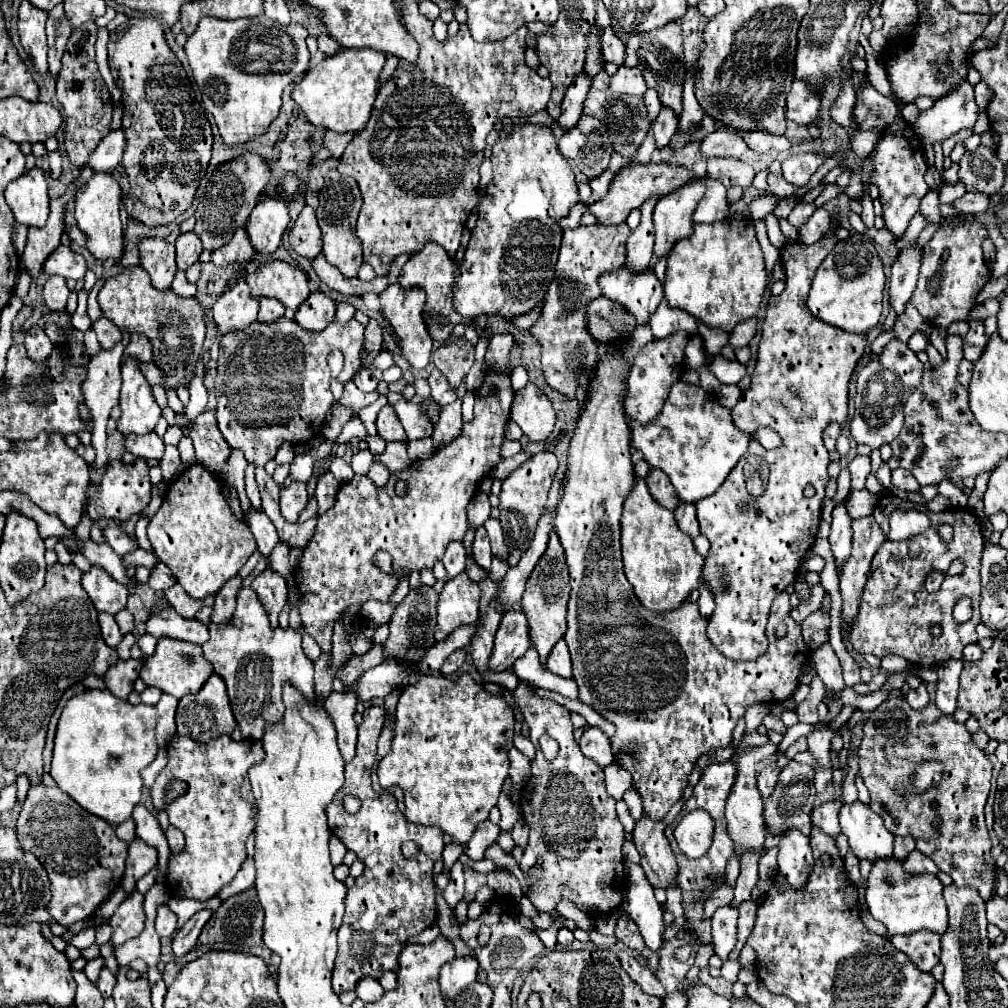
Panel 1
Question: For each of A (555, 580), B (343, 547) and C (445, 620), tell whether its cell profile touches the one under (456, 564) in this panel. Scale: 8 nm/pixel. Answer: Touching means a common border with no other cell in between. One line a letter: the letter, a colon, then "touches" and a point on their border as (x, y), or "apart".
A: apart
B: touches (447, 545)
C: touches (458, 574)

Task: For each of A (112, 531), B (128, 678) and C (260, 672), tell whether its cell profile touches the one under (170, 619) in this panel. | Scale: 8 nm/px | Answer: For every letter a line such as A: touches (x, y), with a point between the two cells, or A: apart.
A: apart
B: apart
C: touches (208, 636)

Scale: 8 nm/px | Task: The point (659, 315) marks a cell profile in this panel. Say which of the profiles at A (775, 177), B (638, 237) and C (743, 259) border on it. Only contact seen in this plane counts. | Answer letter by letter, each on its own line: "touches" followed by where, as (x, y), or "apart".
A: apart
B: apart
C: touches (680, 309)

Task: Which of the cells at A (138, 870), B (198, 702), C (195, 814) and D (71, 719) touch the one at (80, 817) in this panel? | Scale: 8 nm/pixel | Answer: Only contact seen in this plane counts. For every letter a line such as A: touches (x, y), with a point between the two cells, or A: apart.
A: touches (124, 864)
B: apart
C: apart
D: touches (83, 807)

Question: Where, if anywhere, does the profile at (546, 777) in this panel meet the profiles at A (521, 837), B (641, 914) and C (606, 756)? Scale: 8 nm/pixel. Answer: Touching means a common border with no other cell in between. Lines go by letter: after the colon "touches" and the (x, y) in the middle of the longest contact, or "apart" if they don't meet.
A: touches (528, 832)
B: touches (623, 884)
C: touches (588, 756)

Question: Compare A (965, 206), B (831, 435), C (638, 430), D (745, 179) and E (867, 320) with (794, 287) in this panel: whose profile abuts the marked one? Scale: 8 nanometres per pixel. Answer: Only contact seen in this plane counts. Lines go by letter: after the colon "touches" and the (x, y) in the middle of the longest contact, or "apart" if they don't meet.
A: apart
B: touches (824, 430)
C: touches (722, 482)
D: apart
E: touches (814, 314)

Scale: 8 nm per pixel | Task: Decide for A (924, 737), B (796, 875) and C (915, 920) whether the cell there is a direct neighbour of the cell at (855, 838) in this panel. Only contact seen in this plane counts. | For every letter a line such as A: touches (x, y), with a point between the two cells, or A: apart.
A: touches (882, 819)
B: apart
C: touches (881, 857)

